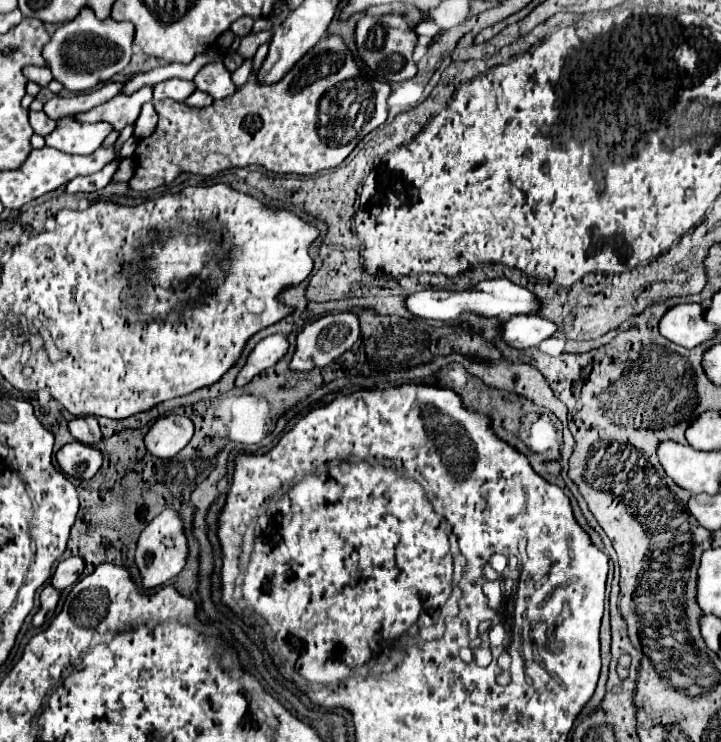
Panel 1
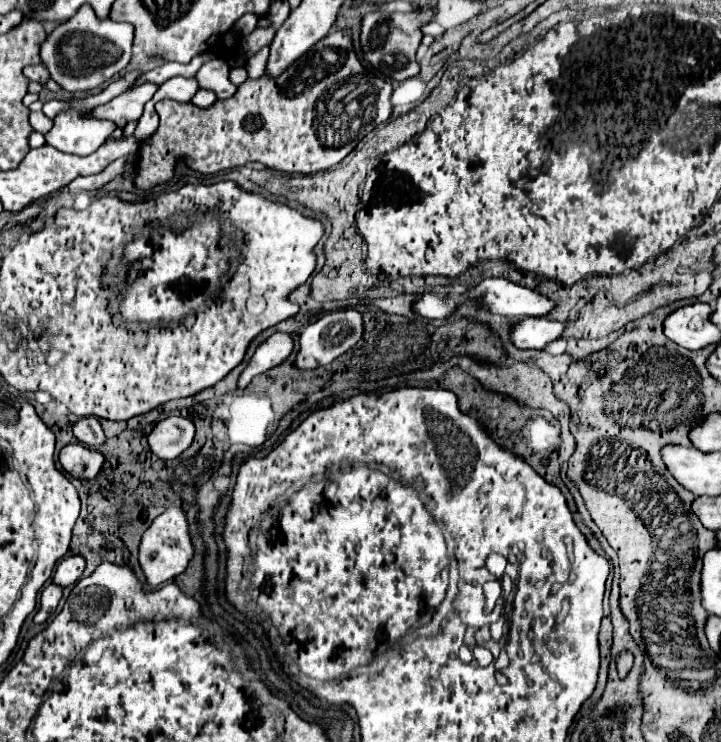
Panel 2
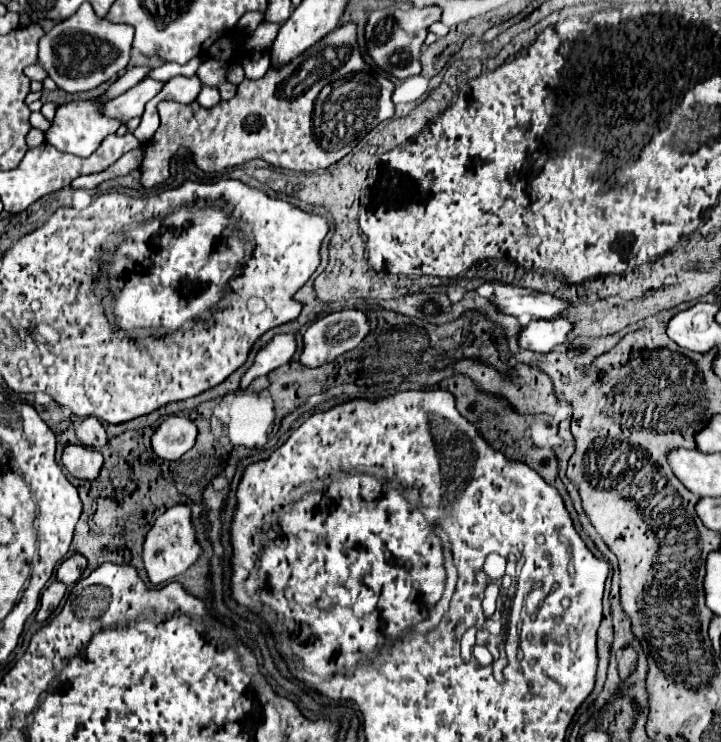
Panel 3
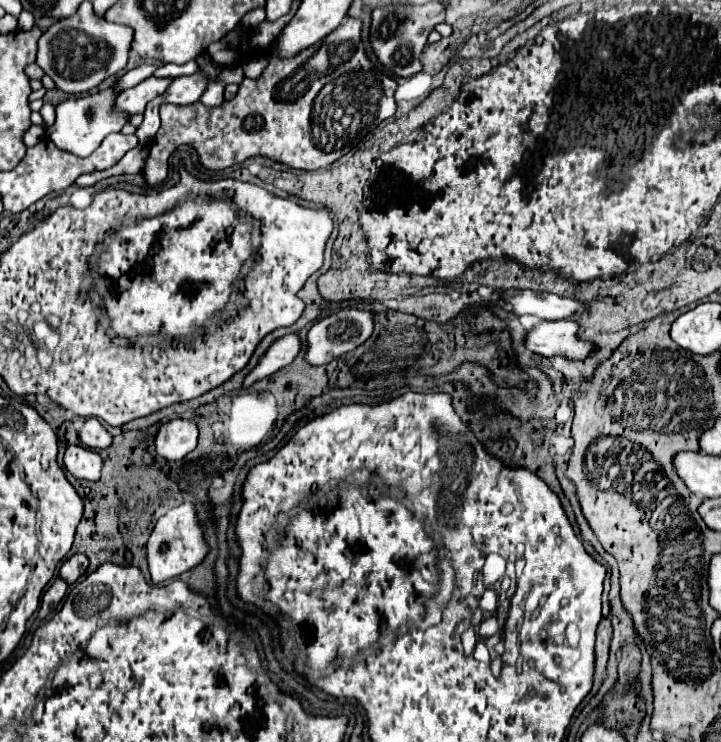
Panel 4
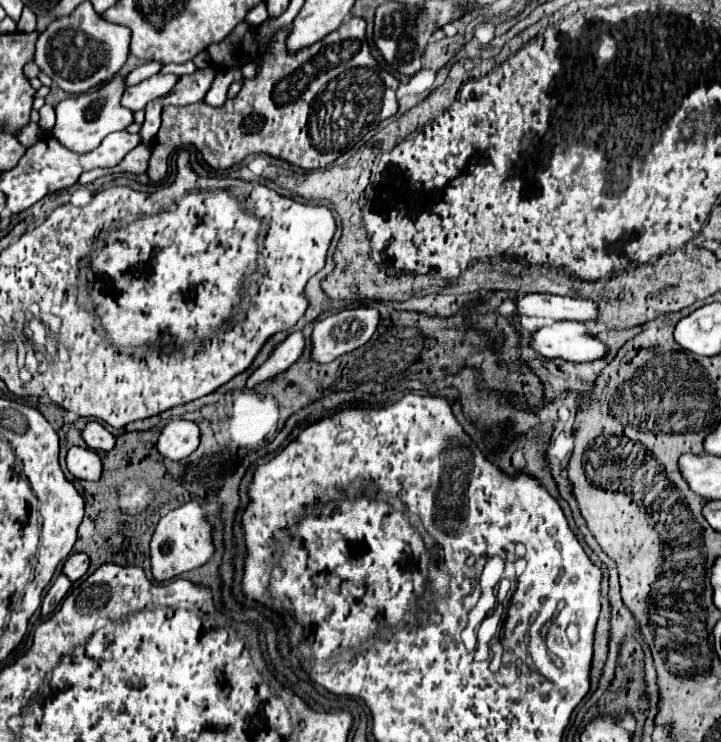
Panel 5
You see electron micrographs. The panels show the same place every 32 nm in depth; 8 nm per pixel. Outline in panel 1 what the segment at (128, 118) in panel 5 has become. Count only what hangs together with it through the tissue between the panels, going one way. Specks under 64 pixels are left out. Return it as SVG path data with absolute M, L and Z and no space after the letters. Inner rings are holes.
M72 116L58 120L60 128L46 136L46 144L66 154L92 154L112 132L110 124L76 124Z

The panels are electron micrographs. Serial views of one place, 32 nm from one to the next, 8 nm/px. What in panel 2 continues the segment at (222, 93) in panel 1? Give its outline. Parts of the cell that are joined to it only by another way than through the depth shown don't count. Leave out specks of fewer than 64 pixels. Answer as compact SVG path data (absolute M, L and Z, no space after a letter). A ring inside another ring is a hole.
M222 58L208 60L198 70L198 86L204 90L212 90L221 100L232 97L237 91L237 87L230 82L228 70L230 68Z

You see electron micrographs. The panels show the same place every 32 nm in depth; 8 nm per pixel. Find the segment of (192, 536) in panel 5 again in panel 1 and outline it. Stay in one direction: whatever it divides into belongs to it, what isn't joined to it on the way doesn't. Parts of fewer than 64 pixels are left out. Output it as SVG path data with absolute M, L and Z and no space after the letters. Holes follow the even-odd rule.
M164 510L160 516L156 516L140 534L136 544L136 566L142 576L142 588L156 588L170 578L174 578L186 562L186 536L182 532L182 520L174 510Z

